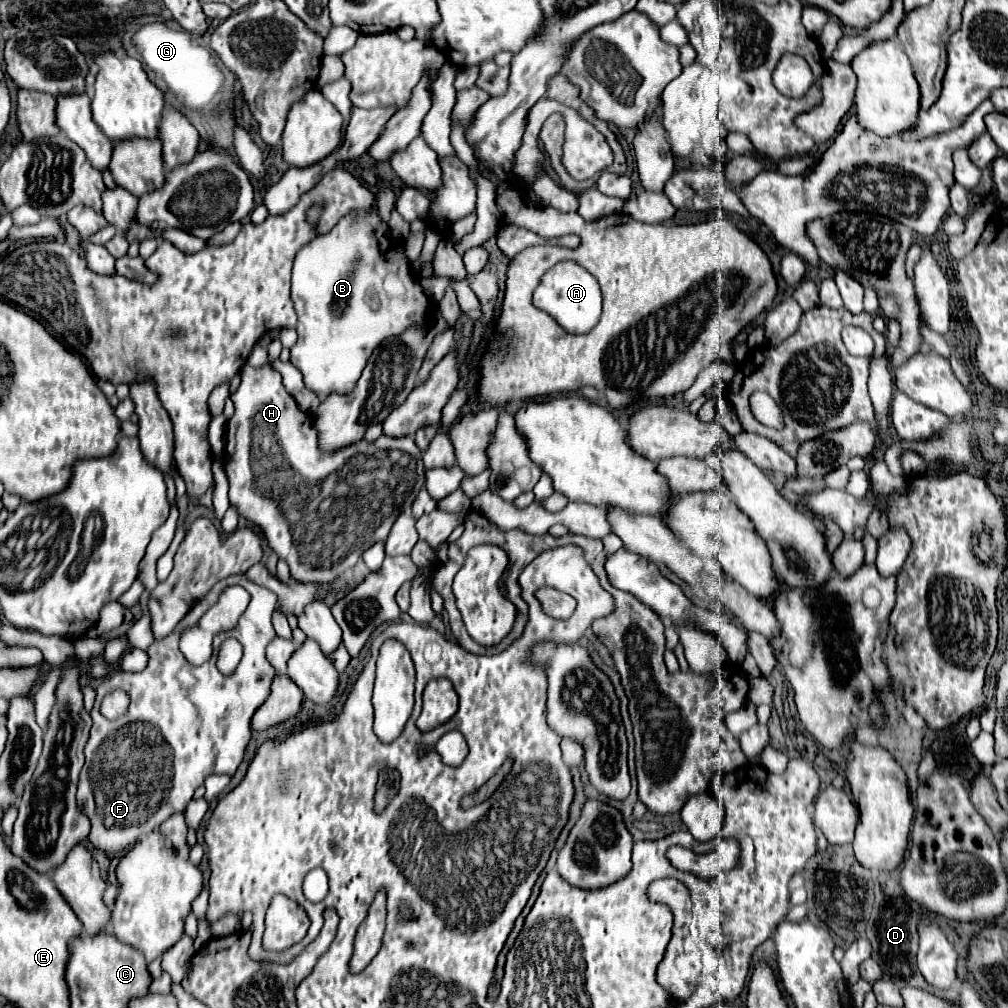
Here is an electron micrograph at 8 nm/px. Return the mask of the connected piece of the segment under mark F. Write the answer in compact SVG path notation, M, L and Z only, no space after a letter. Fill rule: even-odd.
M246 575L226 577L186 613L166 639L152 643L148 651L150 661L142 673L116 671L96 687L96 703L90 713L94 725L84 749L86 763L80 771L76 791L78 809L92 823L88 839L96 849L108 855L128 849L142 835L158 829L170 815L182 813L206 775L234 775L252 737L250 719L270 695L270 685L276 675L266 659L266 645L276 637L272 627L274 607L276 593L254 585ZM230 585L244 587L252 597L250 605L234 629L220 631L214 637L210 661L194 667L178 649L180 635L196 625ZM228 637L236 637L244 647L242 663L230 677L216 669L218 647ZM114 689L128 691L132 703L126 715L110 721L100 715L100 703L102 697Z

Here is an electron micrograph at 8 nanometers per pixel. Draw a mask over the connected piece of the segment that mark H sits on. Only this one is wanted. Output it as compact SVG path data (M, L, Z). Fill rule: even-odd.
M244 365L240 379L240 387L230 395L236 413L226 429L224 471L230 483L230 505L238 515L262 529L268 545L290 565L290 575L296 581L330 583L354 567L366 549L378 541L386 541L394 521L412 507L426 483L422 451L412 437L394 439L382 435L374 443L368 443L368 455L366 441L338 453L322 453L316 445L318 437L310 415L300 411L290 393L286 393L282 375L276 369ZM298 477L308 485L298 485ZM328 479L334 479L334 485L324 485Z

